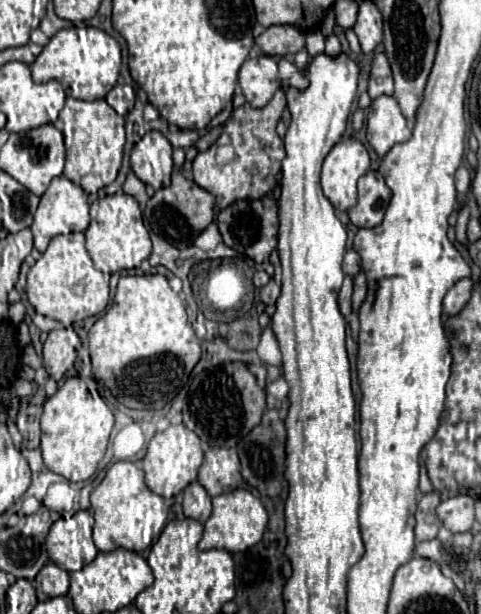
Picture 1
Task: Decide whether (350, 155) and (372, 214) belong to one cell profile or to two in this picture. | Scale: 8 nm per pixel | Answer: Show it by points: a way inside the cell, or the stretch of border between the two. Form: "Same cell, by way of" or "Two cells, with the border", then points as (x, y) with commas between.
Two cells, with the border (347, 212), (350, 211), (357, 204), (358, 180), (362, 176), (364, 176), (366, 172), (369, 172), (369, 169), (372, 167)

